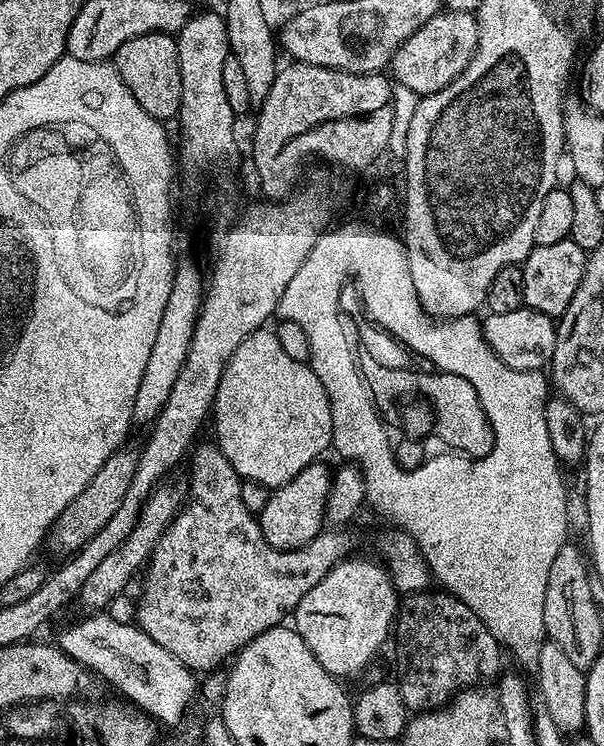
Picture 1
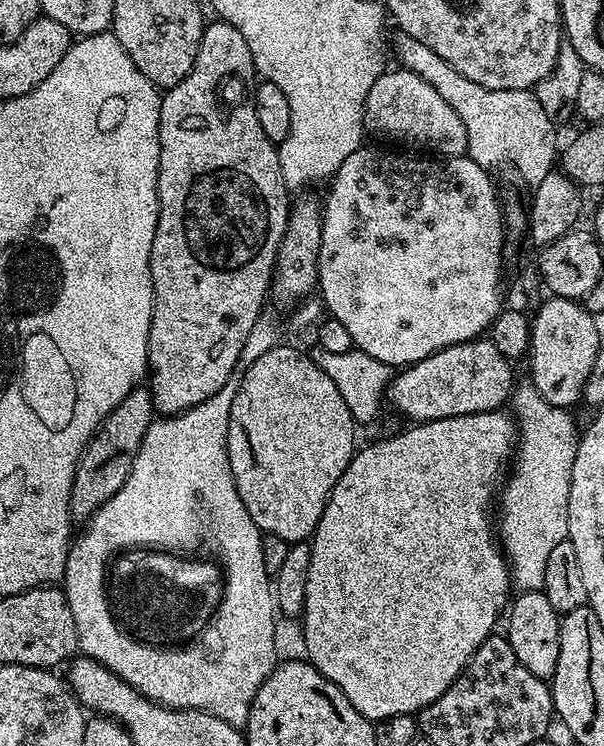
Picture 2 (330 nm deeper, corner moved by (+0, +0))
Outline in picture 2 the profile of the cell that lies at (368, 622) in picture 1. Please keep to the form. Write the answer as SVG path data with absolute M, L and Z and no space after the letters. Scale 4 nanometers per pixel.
M507 411L475 412L454 418L438 418L413 423L412 428L385 440L376 440L359 449L346 466L342 478L334 486L316 531L310 537L310 574L306 578L306 602L302 613L304 620L304 648L306 659L362 714L370 721L394 718L398 714L411 716L419 714L430 702L434 702L446 692L458 678L458 674L468 664L468 660L486 642L488 636L497 631L496 619L509 607L510 569L508 561L498 543L494 531L494 501L498 489L505 483L506 469L514 456L518 444L518 428Z

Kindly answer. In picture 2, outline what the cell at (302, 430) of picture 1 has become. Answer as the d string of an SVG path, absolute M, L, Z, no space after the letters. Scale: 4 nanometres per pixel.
M277 346L274 350L266 350L266 354L262 354L262 358L258 358L258 362L250 365L240 376L238 394L234 394L234 406L230 406L228 457L230 458L230 470L234 474L234 486L238 486L238 498L242 498L242 506L246 506L250 518L254 518L261 533L267 534L269 537L271 537L270 535L277 536L278 539L284 540L285 545L290 545L307 541L316 531L318 522L322 518L322 510L326 506L338 478L342 478L346 466L357 451L356 431L358 431L358 425L350 414L350 409L347 408L342 394L338 394L338 386L334 386L334 382L330 382L330 374L326 374L321 365L316 360L312 361L306 353L299 352L296 348L284 347Z

